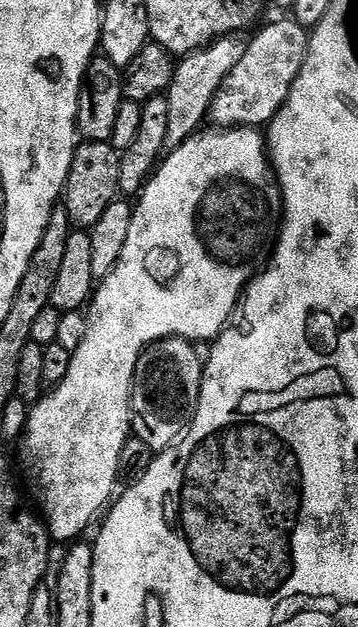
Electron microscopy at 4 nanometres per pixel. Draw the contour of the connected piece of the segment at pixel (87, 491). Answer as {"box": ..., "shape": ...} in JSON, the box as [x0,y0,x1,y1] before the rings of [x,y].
{"box":[22,128,284,544],"shape":[[[254,128],[209,129],[203,129],[193,138],[184,140],[184,144],[173,147],[158,162],[154,172],[150,174],[149,181],[137,195],[138,206],[136,202],[133,207],[134,215],[132,216],[132,224],[128,228],[128,240],[124,240],[124,252],[120,252],[120,260],[116,264],[116,268],[107,278],[101,279],[100,285],[92,295],[92,301],[88,306],[84,344],[80,344],[80,348],[73,351],[74,359],[72,360],[72,368],[68,368],[68,376],[64,376],[60,385],[53,387],[49,393],[29,407],[30,419],[26,422],[26,435],[22,438],[22,474],[26,477],[26,482],[30,485],[35,500],[42,505],[42,510],[40,509],[41,517],[44,519],[46,528],[50,531],[50,537],[55,543],[66,542],[65,544],[70,544],[81,539],[85,535],[82,533],[89,528],[90,521],[98,513],[101,515],[107,509],[111,499],[115,497],[114,486],[119,485],[120,448],[124,448],[126,439],[131,437],[132,434],[130,385],[134,382],[136,360],[143,350],[162,338],[187,338],[189,342],[195,344],[203,344],[202,342],[206,341],[206,343],[209,343],[211,340],[217,339],[218,335],[227,329],[229,322],[226,321],[233,314],[235,317],[240,306],[240,299],[246,287],[254,279],[254,275],[259,273],[270,261],[272,247],[276,242],[276,222],[274,226],[274,218],[281,219],[284,211],[282,195],[276,189],[276,179],[268,161],[265,137],[261,133],[257,134],[259,131]]]}

